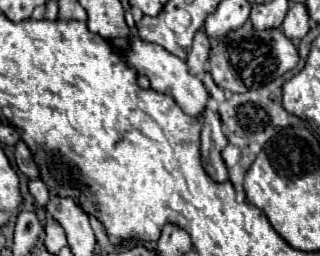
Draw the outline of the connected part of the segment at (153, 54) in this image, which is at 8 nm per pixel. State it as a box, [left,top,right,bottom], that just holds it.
[123,36,209,118]

